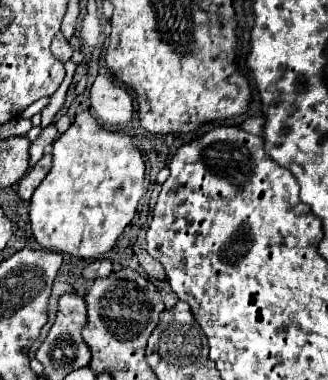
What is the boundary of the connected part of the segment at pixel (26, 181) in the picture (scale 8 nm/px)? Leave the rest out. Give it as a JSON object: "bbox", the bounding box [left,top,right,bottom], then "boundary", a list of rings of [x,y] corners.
{"bbox":[17,152,51,200],"boundary":[[[45,152],[43,158],[19,180],[19,184],[17,184],[17,194],[19,194],[21,200],[29,200],[29,198],[31,198],[31,194],[33,194],[35,188],[39,186],[41,178],[47,176],[49,168],[51,168],[51,152]]]}

